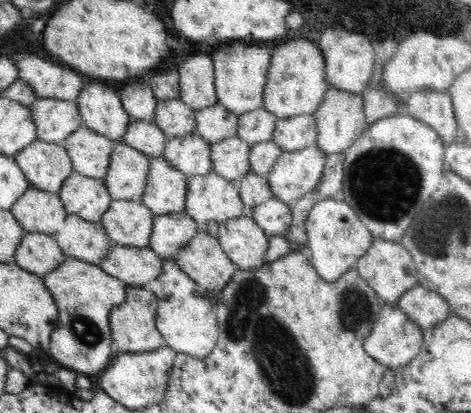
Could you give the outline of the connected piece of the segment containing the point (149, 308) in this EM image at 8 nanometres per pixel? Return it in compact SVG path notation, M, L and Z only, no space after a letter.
M126 285L126 298L122 304L113 307L109 314L109 327L113 338L115 353L152 352L166 346L164 337L155 325L159 298L144 287Z

